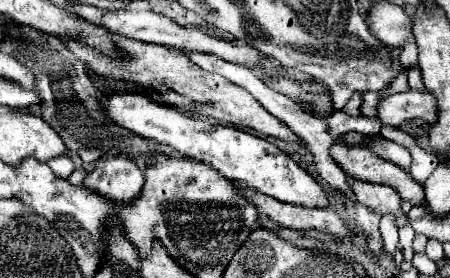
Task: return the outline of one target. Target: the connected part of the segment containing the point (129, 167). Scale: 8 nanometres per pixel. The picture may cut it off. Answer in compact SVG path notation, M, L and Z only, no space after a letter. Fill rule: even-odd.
M110 156L96 162L84 178L84 186L102 192L116 202L134 200L144 184L144 172L130 156Z

